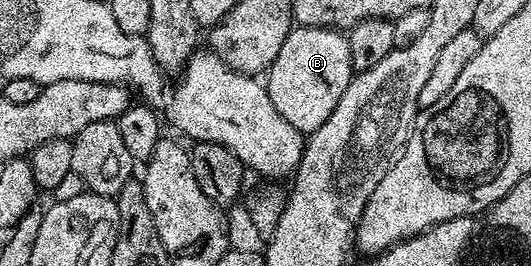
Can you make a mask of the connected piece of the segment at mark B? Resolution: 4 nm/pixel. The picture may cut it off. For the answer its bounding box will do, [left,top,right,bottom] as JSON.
[265,25,353,136]

